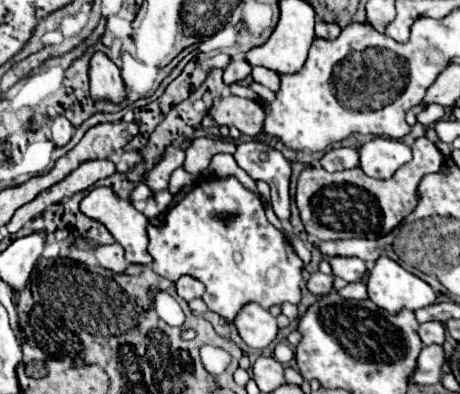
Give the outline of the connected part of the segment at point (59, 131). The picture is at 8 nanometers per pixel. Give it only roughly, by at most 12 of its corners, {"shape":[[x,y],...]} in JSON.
{"shape":[[67,117],[51,119],[51,141],[57,147],[69,143],[73,125]]}

